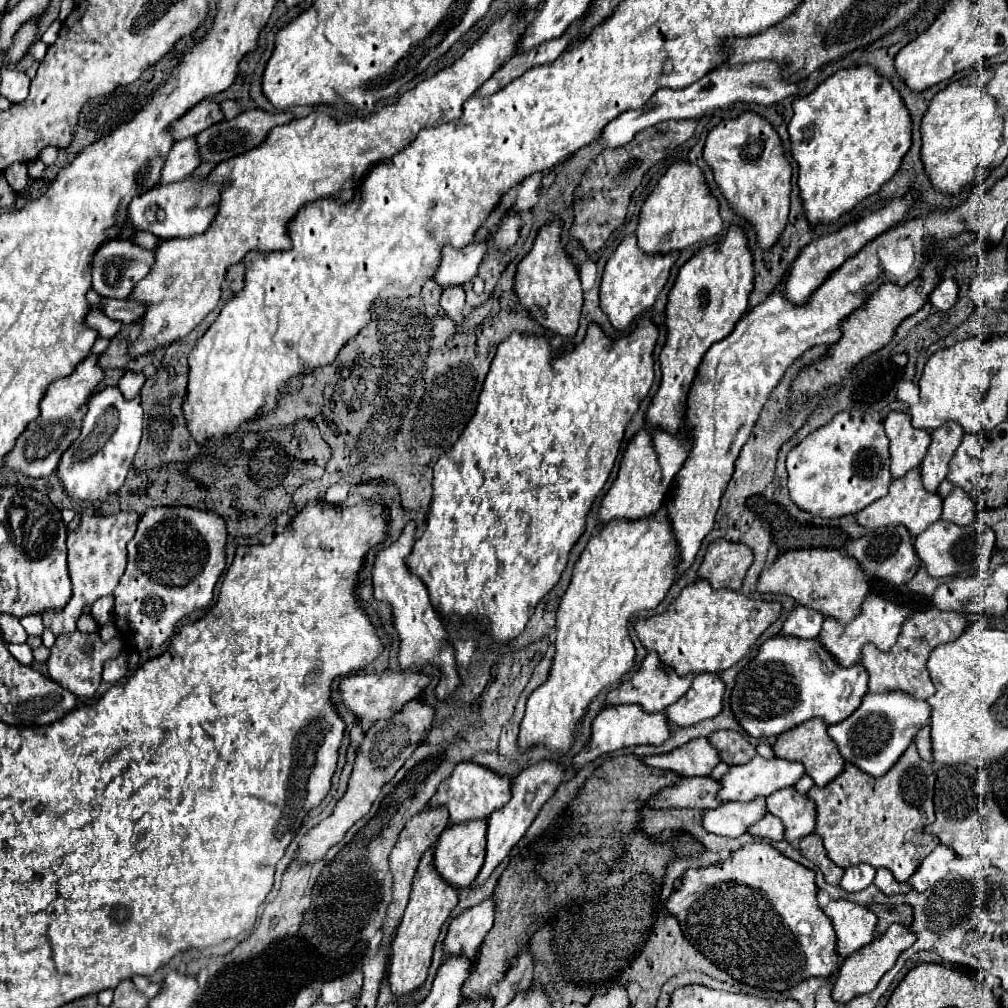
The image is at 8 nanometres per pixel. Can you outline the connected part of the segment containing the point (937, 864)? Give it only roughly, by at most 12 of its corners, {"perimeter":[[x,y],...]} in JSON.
{"perimeter":[[937,845],[909,877],[923,893],[949,873],[955,853]]}

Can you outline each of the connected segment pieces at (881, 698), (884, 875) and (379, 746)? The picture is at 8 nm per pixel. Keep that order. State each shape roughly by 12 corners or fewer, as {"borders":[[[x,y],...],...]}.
{"borders":[[[865,693],[827,733],[879,777],[929,723],[927,701]],[[877,869],[873,881],[885,895],[903,893],[909,883],[897,883],[893,873]],[[419,699],[371,725],[347,793],[299,845],[319,861],[365,817],[425,739],[435,707]]]}

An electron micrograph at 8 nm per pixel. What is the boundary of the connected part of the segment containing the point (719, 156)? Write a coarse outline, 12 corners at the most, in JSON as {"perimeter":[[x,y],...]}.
{"perimeter":[[765,117],[709,131],[703,157],[769,249],[787,223],[791,165]]}

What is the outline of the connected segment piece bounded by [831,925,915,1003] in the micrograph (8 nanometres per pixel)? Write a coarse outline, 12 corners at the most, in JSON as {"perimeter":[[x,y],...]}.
{"perimeter":[[891,925],[843,959],[833,999],[847,1003],[875,989],[915,933]]}

